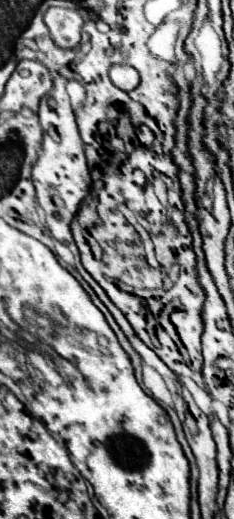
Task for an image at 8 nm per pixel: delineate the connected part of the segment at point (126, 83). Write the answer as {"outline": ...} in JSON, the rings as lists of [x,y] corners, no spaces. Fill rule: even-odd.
{"outline":[[[114,64],[110,68],[110,80],[120,90],[134,90],[140,82],[138,72],[132,66],[126,66],[126,64]]]}

